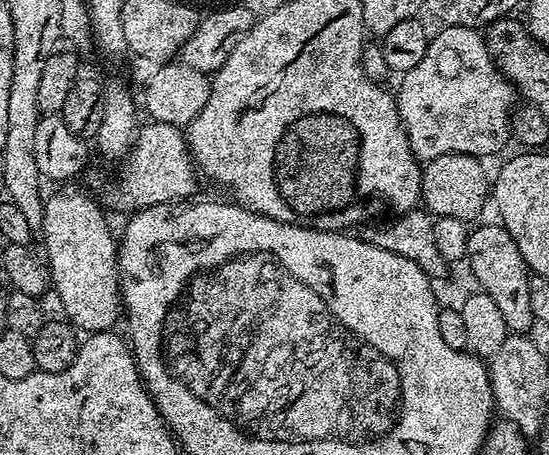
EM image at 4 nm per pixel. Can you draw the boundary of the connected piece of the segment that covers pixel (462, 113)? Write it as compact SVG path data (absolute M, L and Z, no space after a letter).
M445 26L437 31L441 32L432 33L427 54L423 54L423 59L410 72L400 77L401 85L395 88L395 103L413 155L421 162L434 160L443 154L467 154L478 158L493 156L504 146L505 139L510 139L511 117L519 93L497 69L497 62L478 29Z

